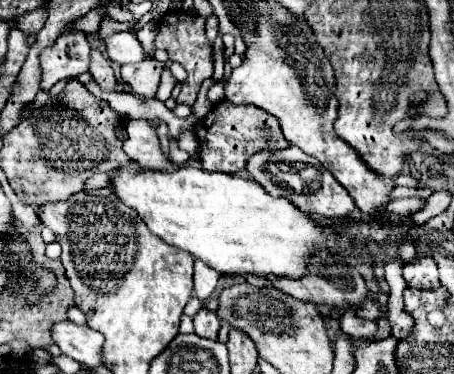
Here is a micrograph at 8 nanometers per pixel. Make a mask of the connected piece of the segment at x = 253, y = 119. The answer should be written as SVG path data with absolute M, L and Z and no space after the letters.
M230 101L216 103L216 107L196 125L196 137L200 141L198 157L206 171L240 173L246 169L248 157L260 149L286 149L290 143L280 133L280 125L268 117L268 113L256 111L254 105L232 105Z

